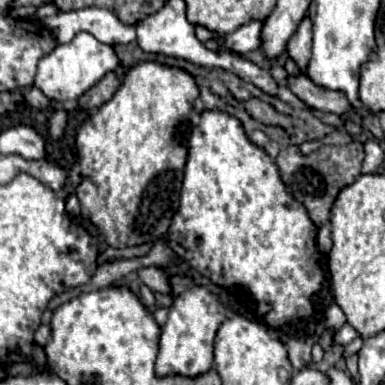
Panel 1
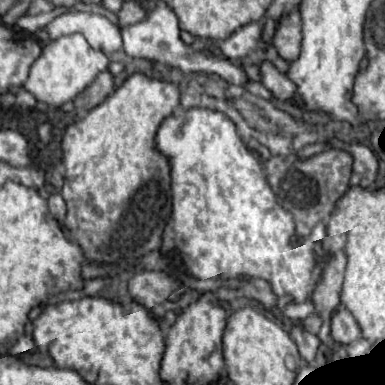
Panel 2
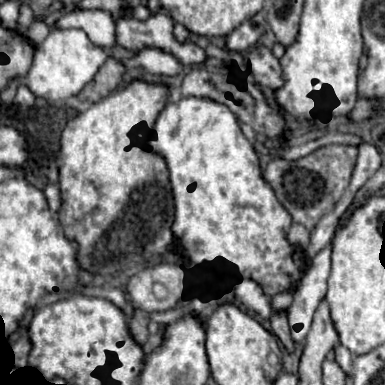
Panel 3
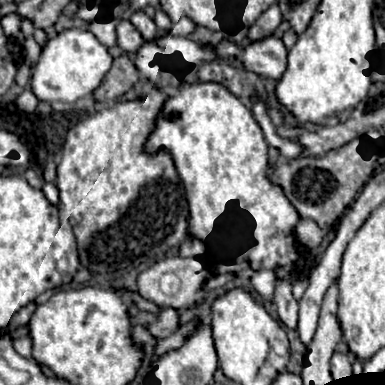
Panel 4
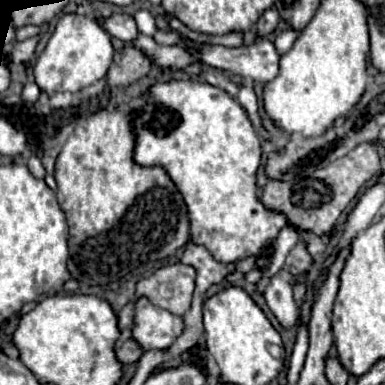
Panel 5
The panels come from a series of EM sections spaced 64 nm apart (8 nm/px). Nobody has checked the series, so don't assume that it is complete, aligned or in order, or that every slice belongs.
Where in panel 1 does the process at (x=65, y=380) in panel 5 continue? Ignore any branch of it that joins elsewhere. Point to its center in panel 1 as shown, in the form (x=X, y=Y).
(x=104, y=344)

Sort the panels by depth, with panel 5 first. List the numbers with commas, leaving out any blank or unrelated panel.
5, 4, 3, 2, 1

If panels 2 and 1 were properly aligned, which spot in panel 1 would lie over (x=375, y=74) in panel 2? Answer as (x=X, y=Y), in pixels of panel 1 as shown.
(x=384, y=69)

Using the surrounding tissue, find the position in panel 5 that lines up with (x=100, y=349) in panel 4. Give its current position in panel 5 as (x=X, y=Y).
(x=96, y=355)

